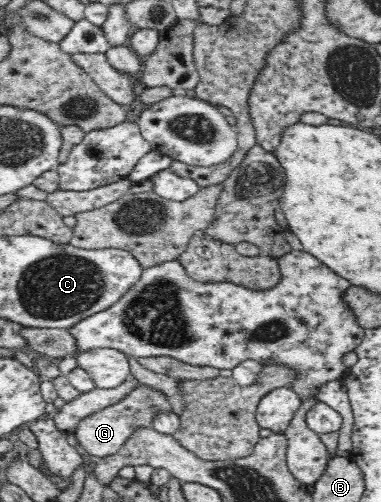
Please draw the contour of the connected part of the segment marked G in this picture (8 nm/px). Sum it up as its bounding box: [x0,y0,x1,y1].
[72,384,171,457]

